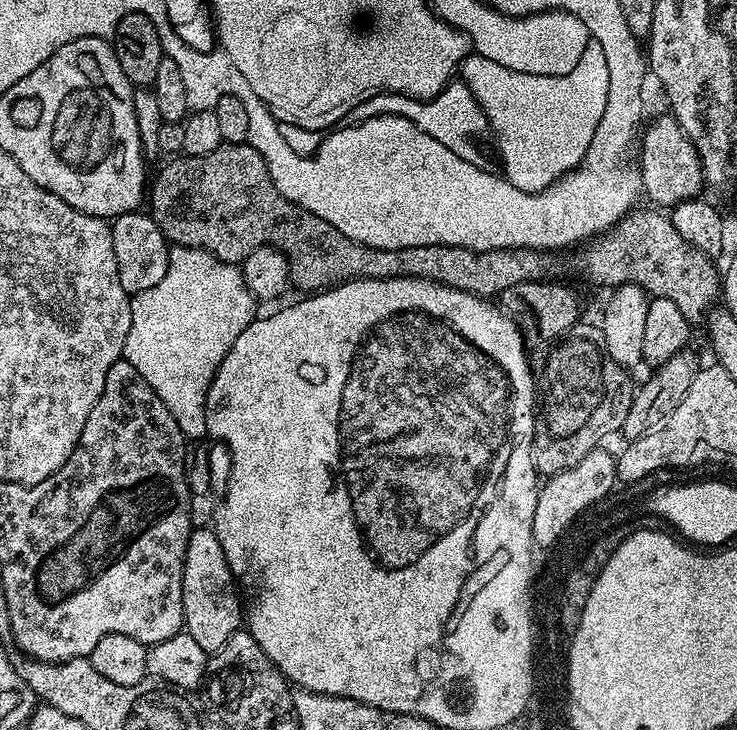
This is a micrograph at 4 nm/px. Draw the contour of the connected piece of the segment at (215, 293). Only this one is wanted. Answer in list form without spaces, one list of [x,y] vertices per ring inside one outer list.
[[[172,246],[168,250],[168,265],[166,266],[166,274],[162,277],[162,282],[158,282],[158,286],[150,286],[150,290],[142,290],[137,296],[131,297],[131,301],[130,334],[126,334],[123,359],[128,360],[130,366],[134,366],[134,370],[138,370],[138,374],[142,374],[142,378],[146,378],[150,390],[154,390],[154,394],[158,394],[158,398],[162,398],[166,410],[170,410],[170,414],[174,414],[174,422],[178,422],[185,441],[192,442],[192,440],[205,439],[208,436],[206,430],[206,394],[210,382],[214,378],[222,358],[226,358],[230,346],[234,346],[234,338],[238,338],[238,334],[242,334],[242,330],[246,330],[246,326],[250,326],[257,315],[258,301],[256,297],[250,294],[250,290],[244,281],[243,271],[237,265],[222,262],[217,256],[211,256],[209,252],[201,248]]]

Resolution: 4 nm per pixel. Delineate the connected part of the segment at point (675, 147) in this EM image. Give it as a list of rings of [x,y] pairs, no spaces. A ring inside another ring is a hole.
[[[664,114],[654,117],[644,132],[644,141],[639,141],[638,150],[639,148],[642,192],[645,197],[648,195],[656,203],[653,205],[657,209],[671,210],[674,205],[701,195],[700,188],[705,187],[705,182],[700,156],[673,116]]]

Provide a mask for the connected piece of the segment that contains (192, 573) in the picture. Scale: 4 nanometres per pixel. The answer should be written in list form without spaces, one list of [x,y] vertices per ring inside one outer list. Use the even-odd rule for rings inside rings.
[[[211,527],[193,528],[184,559],[182,574],[182,606],[184,607],[184,627],[190,638],[202,646],[206,653],[217,652],[235,632],[242,628],[242,604],[236,593],[238,581],[233,576],[226,562],[226,554],[222,554],[222,542],[218,542],[215,531]]]

